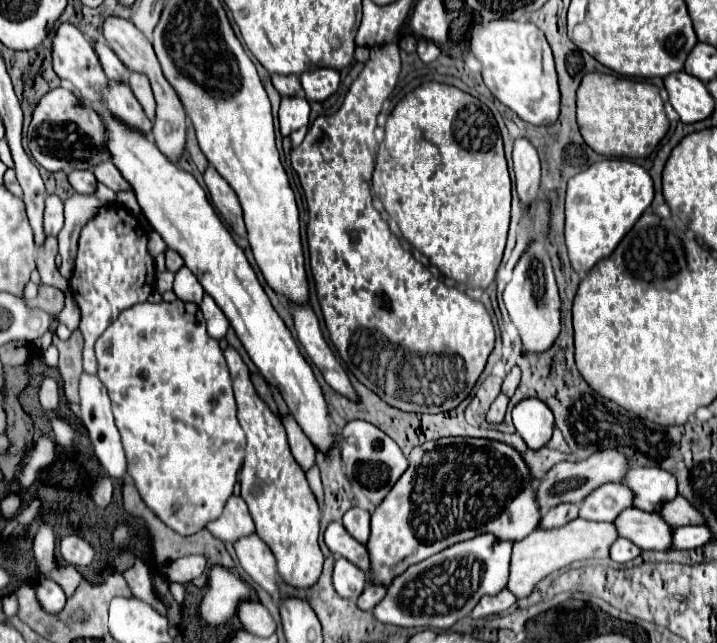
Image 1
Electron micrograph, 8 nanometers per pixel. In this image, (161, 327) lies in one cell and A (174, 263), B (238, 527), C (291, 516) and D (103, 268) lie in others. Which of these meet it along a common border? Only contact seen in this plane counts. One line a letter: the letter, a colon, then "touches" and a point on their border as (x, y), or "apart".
A: apart
B: touches (220, 514)
C: touches (237, 409)
D: touches (106, 329)

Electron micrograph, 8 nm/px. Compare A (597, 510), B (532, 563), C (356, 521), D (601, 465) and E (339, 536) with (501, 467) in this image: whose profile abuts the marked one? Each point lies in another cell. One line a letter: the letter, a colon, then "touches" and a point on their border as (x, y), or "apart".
A: apart
B: touches (526, 536)
C: touches (369, 528)
D: touches (536, 500)
E: touches (368, 557)

